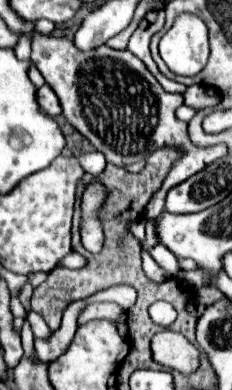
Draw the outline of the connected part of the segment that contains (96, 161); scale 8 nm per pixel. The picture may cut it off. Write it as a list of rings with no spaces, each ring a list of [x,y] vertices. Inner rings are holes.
[[[102,152],[82,154],[82,156],[80,156],[80,166],[82,166],[86,172],[90,172],[92,176],[98,176],[98,174],[104,170],[104,166],[106,166],[106,158],[104,158]]]

